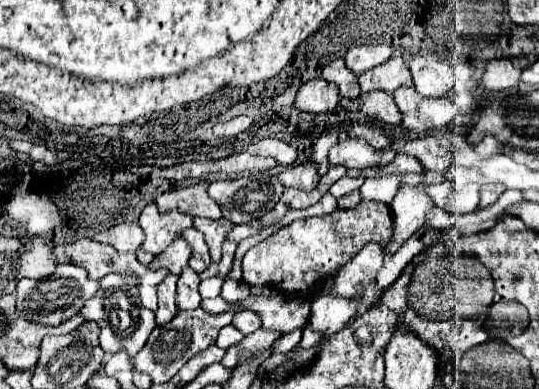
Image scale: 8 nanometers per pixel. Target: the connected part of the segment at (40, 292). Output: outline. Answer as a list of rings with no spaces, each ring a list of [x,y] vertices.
[[[58,264],[56,266],[56,278],[44,278],[44,280],[30,280],[24,278],[18,282],[18,302],[16,312],[32,322],[40,322],[46,326],[58,326],[66,318],[80,312],[86,300],[90,300],[100,288],[100,282],[94,282],[88,278],[86,270],[74,264]]]

